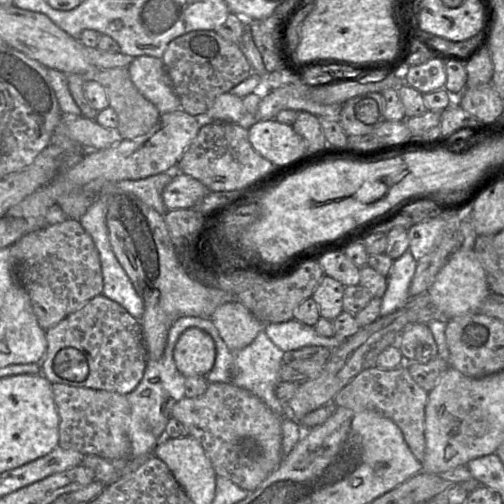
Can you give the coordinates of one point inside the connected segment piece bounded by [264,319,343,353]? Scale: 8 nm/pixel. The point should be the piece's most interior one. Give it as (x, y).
(291, 335)

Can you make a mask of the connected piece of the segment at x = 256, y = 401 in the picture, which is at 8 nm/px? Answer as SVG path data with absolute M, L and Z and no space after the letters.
M208 383L206 392L196 398L182 398L171 410L171 417L179 420L188 435L200 442L209 457L217 476L231 480L240 488L254 492L261 483L278 467L282 453L282 418L266 403L250 391L229 383Z

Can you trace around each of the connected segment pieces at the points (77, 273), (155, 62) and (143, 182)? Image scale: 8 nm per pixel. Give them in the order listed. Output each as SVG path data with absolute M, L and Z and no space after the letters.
M66 217L59 223L24 235L9 249L17 278L26 290L37 321L44 330L55 326L102 293L99 254L79 220Z
M138 56L132 59L127 68L133 84L157 107L160 116L182 109L162 59Z
M164 172L143 179L122 180L117 182L117 185L122 191L135 195L146 205L164 215L168 210L164 205L162 192L173 176L174 172Z

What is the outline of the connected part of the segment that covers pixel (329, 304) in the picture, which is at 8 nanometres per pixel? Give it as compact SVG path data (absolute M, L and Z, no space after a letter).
M324 275L311 296L318 304L321 317L333 321L343 311L344 289L342 283Z

